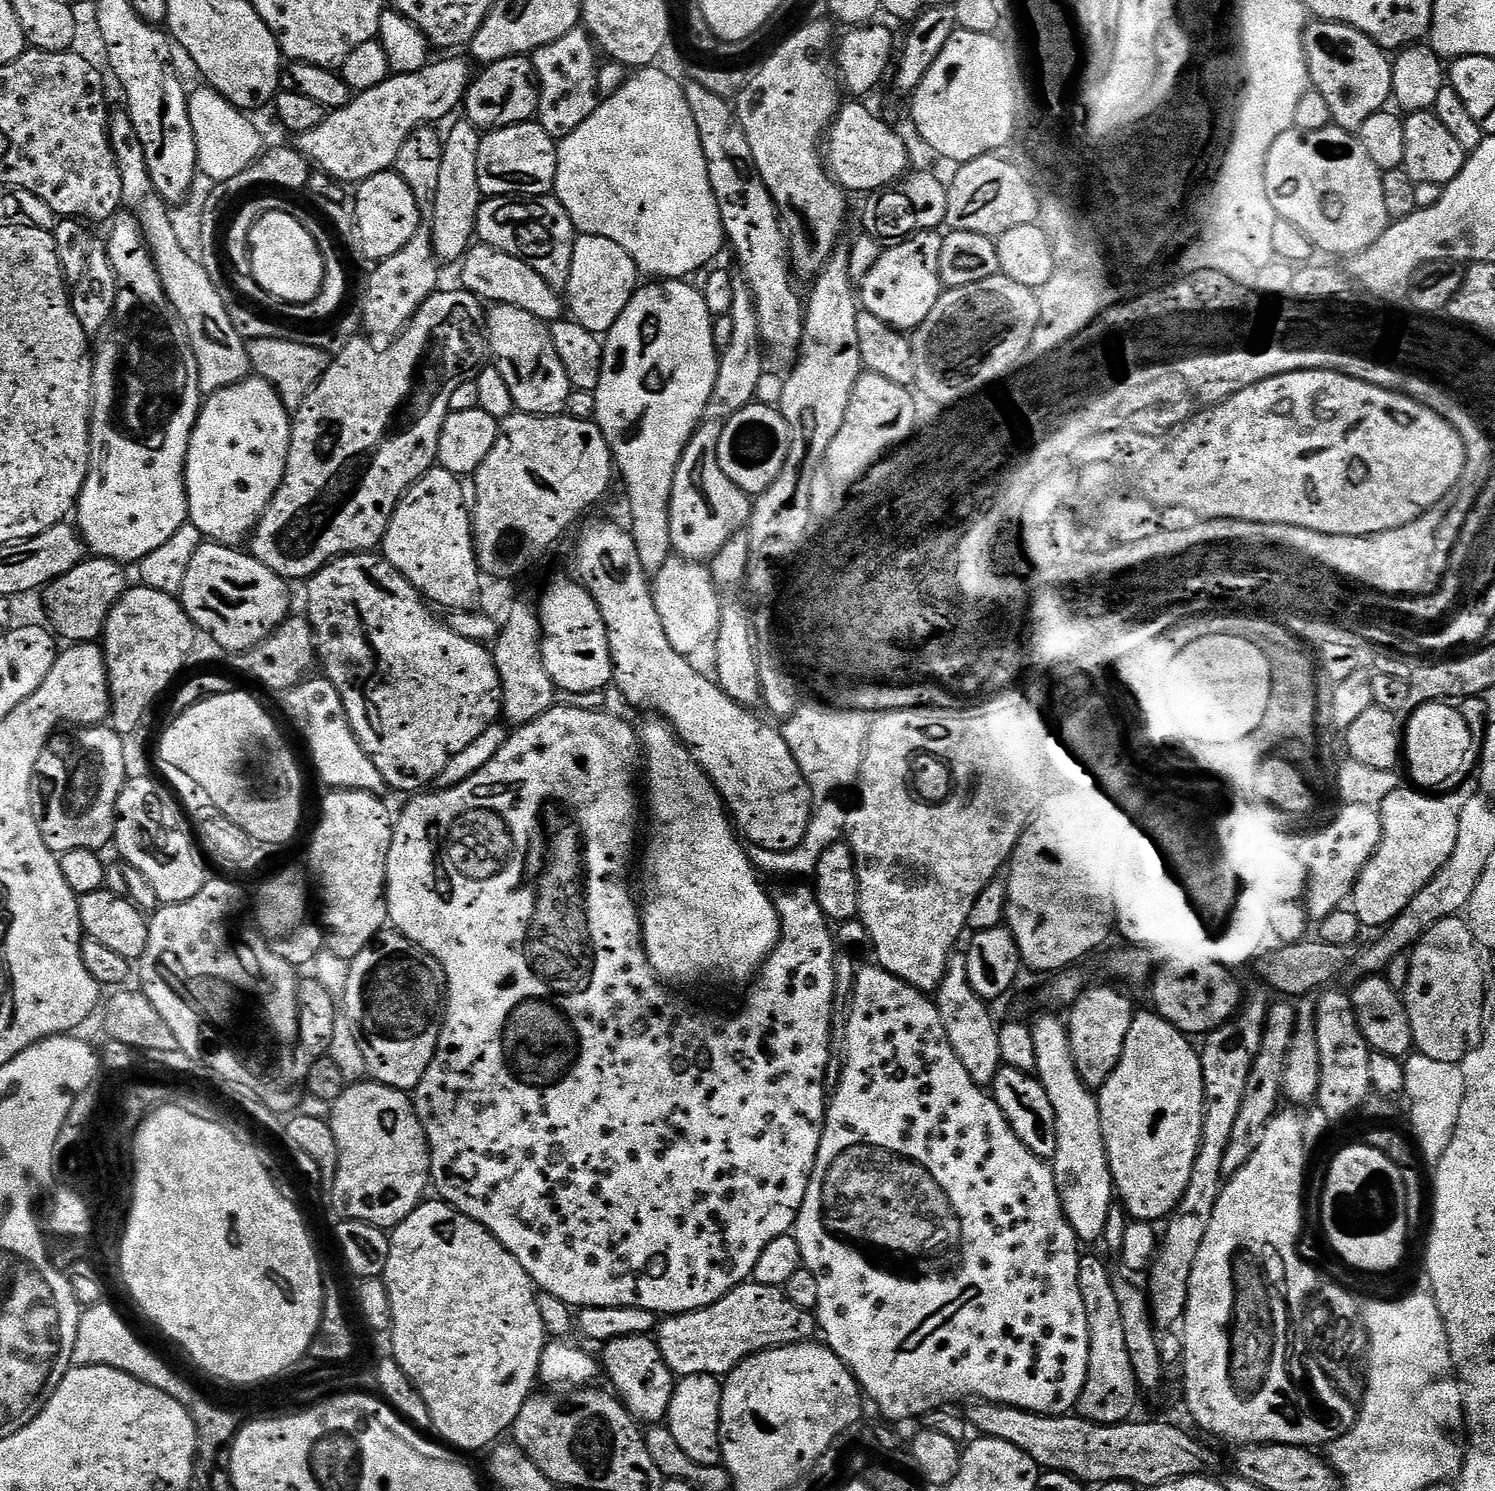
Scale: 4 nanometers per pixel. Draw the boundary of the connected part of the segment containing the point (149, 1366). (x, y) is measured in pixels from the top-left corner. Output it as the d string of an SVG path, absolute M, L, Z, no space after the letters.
M103 1302L92 1307L85 1307L78 1322L78 1334L74 1343L73 1365L77 1368L86 1366L110 1366L114 1370L122 1370L144 1384L154 1386L170 1398L185 1406L192 1406L196 1400L196 1392L167 1364L159 1360L138 1337L132 1333L132 1328L120 1317L120 1312L109 1302Z

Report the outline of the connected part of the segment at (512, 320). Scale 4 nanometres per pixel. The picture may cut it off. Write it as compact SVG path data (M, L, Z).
M493 304L486 312L486 331L491 363L506 378L517 409L535 416L561 415L574 389L558 350L554 350L549 325L526 310L518 310L518 306Z

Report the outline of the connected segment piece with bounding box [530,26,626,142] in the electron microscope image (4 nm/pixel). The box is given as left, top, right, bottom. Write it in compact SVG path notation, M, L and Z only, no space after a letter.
M580 26L531 53L530 59L540 83L540 101L534 120L557 142L574 134L574 130L598 110L600 102L615 94L626 79L624 65L600 64L601 57L592 37Z

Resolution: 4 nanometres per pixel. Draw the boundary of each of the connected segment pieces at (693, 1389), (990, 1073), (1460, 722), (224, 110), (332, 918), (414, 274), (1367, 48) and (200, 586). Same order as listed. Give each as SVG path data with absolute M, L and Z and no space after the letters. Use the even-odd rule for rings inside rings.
M681 1376L675 1381L670 1398L666 1427L674 1434L678 1446L696 1464L707 1468L721 1463L720 1455L720 1411L722 1410L721 1381L715 1376Z
M953 955L948 961L948 969L942 978L940 987L934 993L934 1003L942 1018L942 1026L946 1030L946 1038L950 1038L950 1046L954 1046L954 1054L958 1054L958 1062L966 1066L966 1074L974 1078L981 1086L990 1086L1002 1067L1002 1046L998 1046L998 1020L992 1017L989 1005L970 986L970 978L966 974L966 962L963 955Z
M1448 702L1424 704L1412 713L1406 723L1406 764L1408 760L1411 783L1417 789L1438 790L1438 782L1448 778L1462 764L1468 748L1468 731L1459 707Z
M199 86L191 89L188 98L190 126L194 126L196 143L196 167L199 175L211 182L226 182L238 178L265 151L266 143L260 132L247 120L241 109L235 108L222 94L212 88Z
M338 788L325 791L324 801L320 804L320 825L312 836L312 849L308 860L312 863L314 888L320 891L320 912L322 927L326 933L327 947L338 958L351 961L380 932L385 931L388 919L386 894L386 862L390 858L394 812L380 801L381 797L374 792L346 790Z
M421 230L416 233L398 254L379 261L368 276L368 285L364 288L364 312L362 328L369 337L388 336L395 338L408 327L414 314L440 287L441 261L432 245L431 235Z
M1333 20L1309 23L1304 29L1304 58L1311 87L1326 98L1335 127L1355 133L1370 114L1385 111L1384 103L1393 99L1389 53L1354 26Z
M204 542L197 549L186 571L186 578L178 593L182 607L193 623L220 648L229 654L248 651L258 646L284 620L292 608L288 593L289 581L274 570L258 562L247 551L236 546Z

